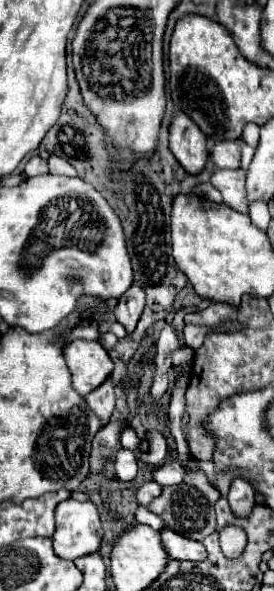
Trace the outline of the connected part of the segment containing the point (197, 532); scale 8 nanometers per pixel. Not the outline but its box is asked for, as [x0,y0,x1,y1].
[150,479,220,541]

